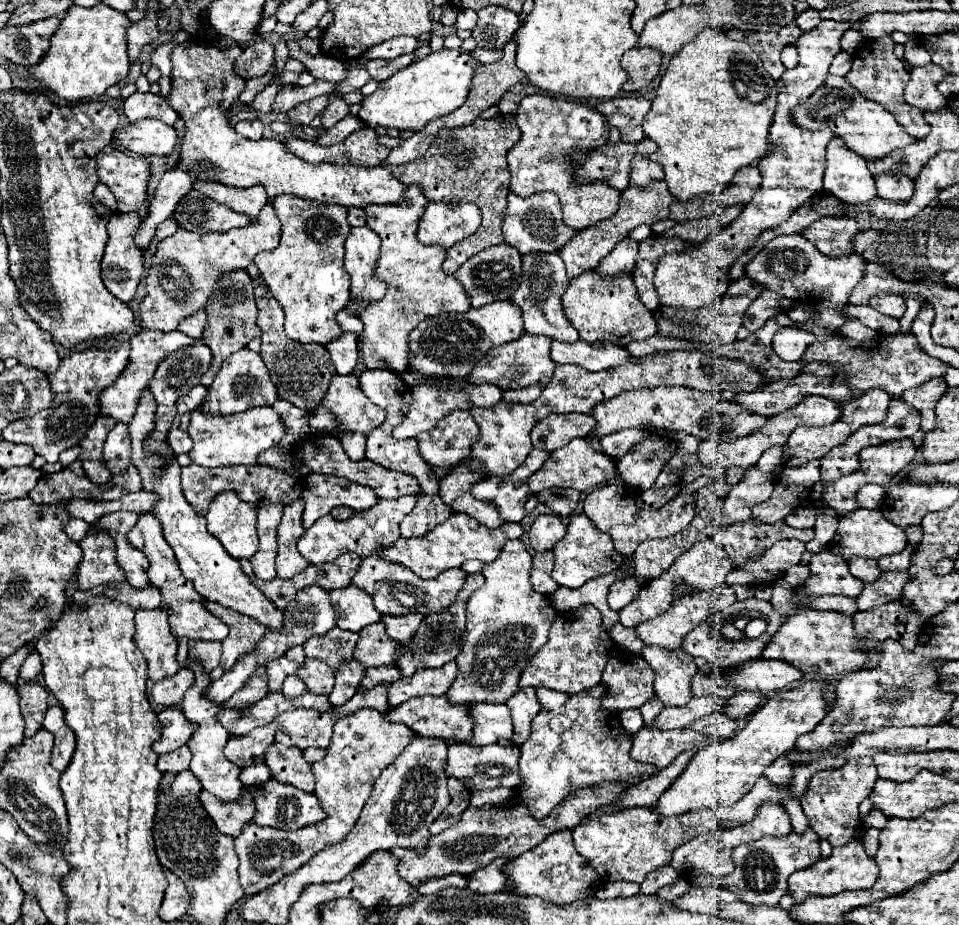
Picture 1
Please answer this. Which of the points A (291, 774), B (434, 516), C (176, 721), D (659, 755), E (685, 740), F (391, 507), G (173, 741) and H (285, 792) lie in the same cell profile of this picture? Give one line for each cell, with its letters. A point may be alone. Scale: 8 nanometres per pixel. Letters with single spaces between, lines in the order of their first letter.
A
B
C G
D E
F
H

